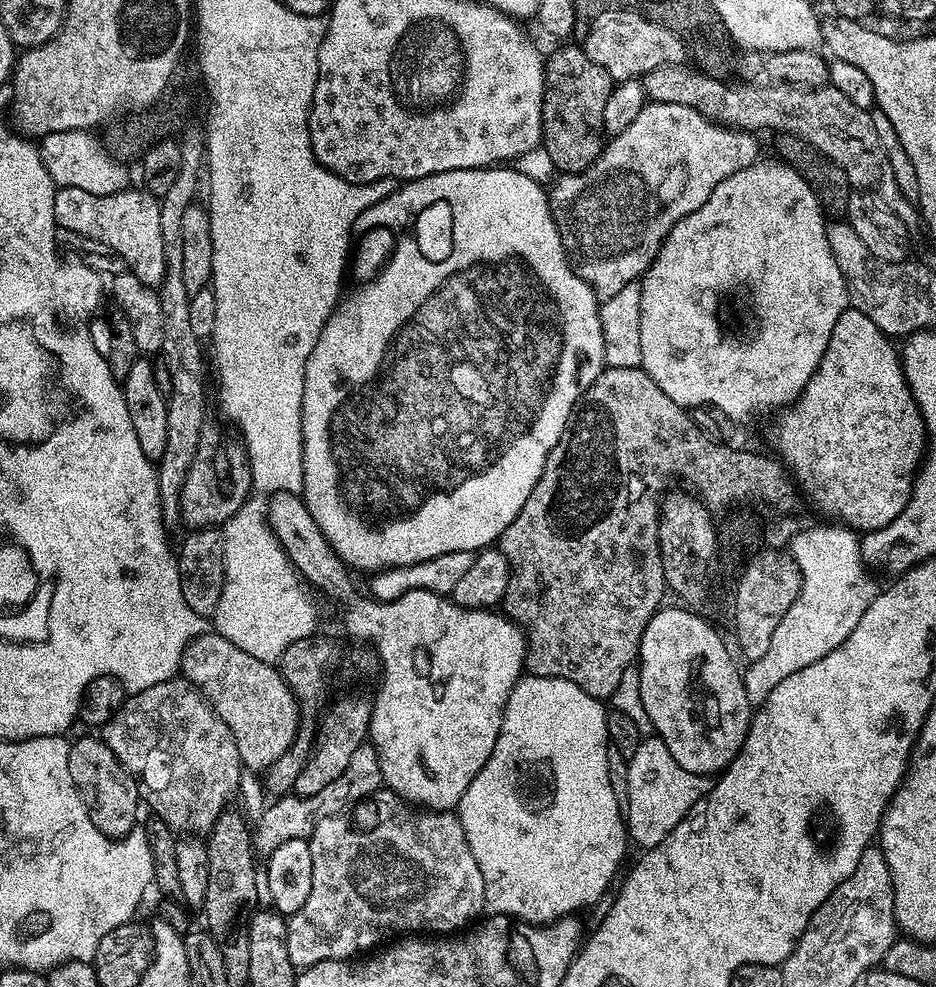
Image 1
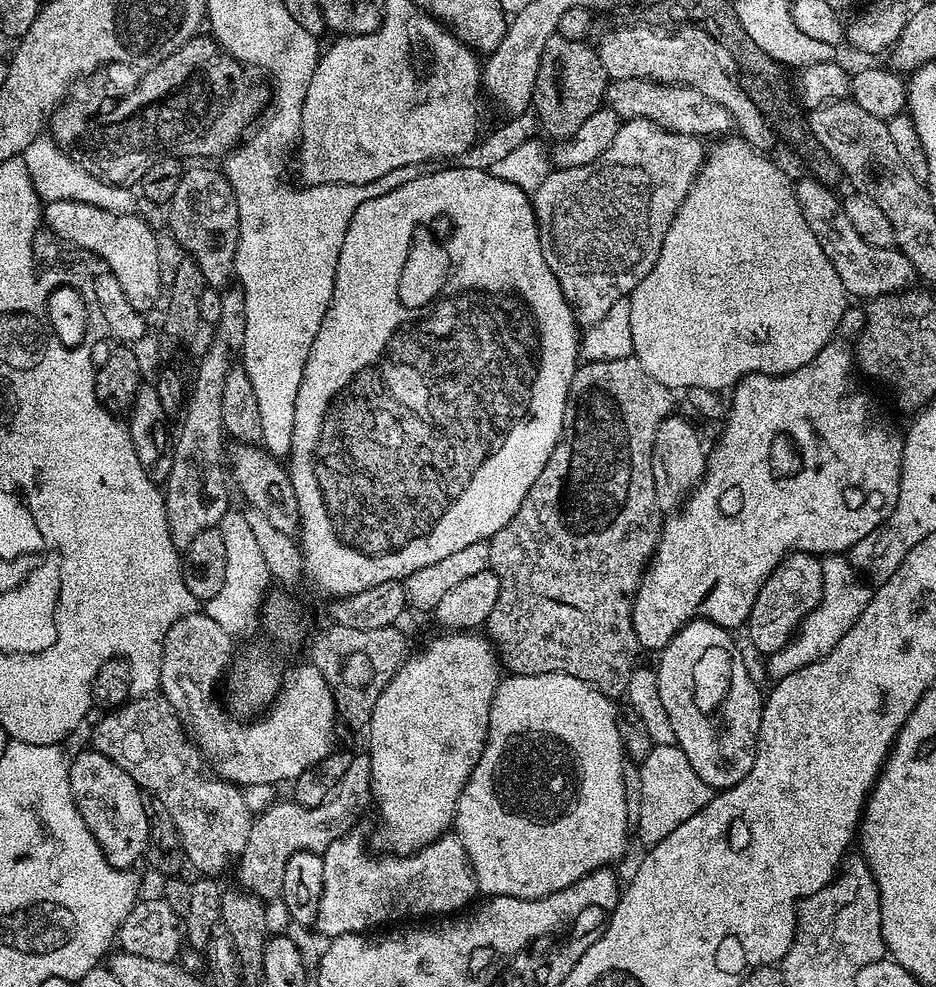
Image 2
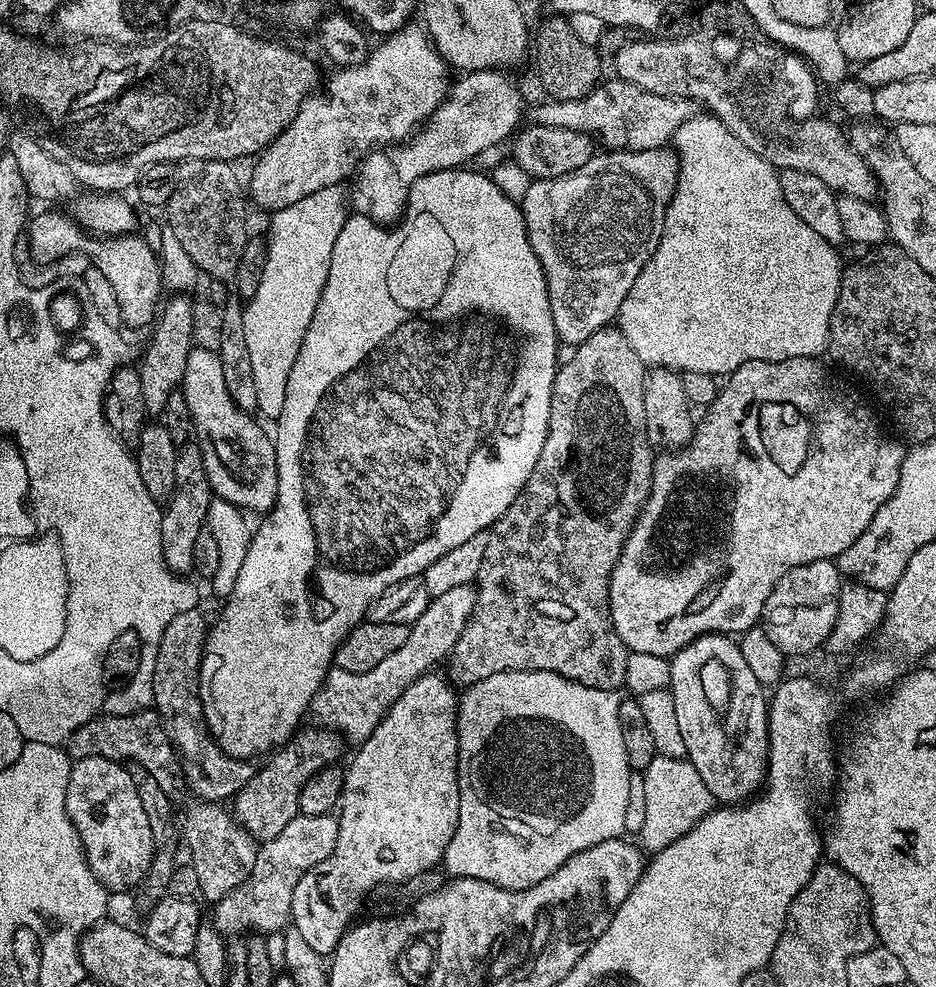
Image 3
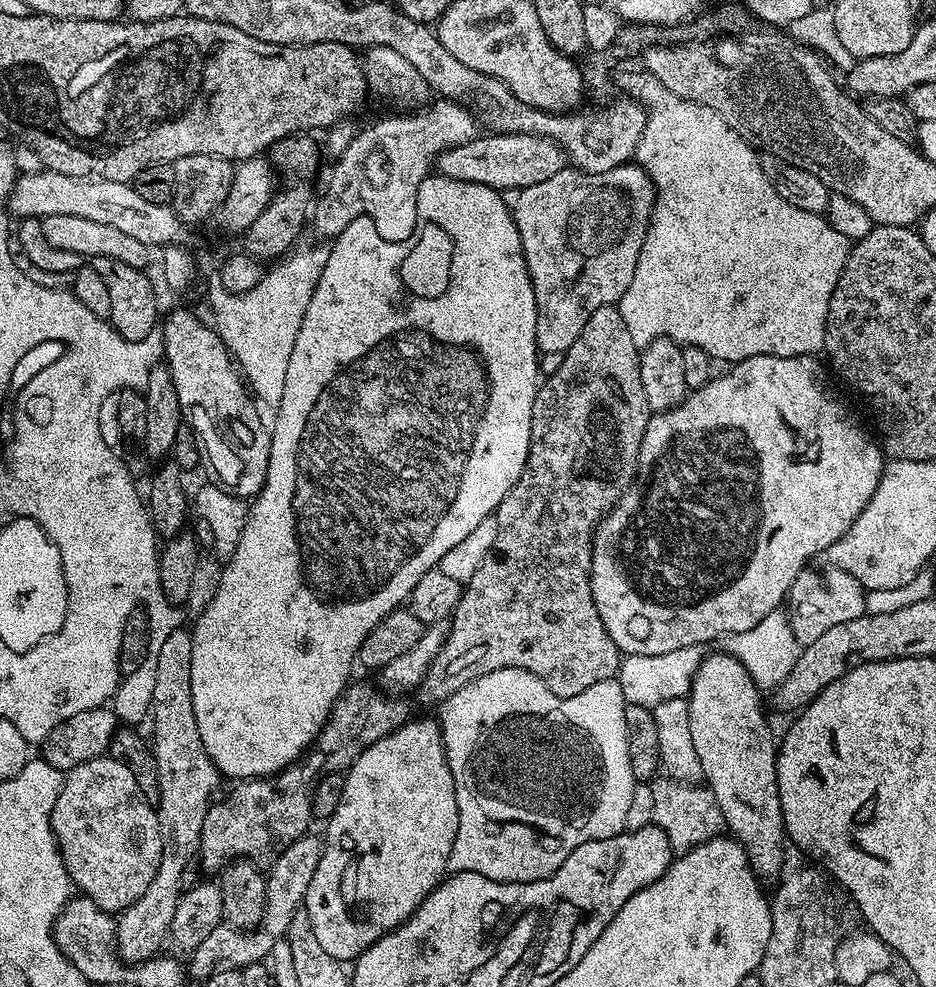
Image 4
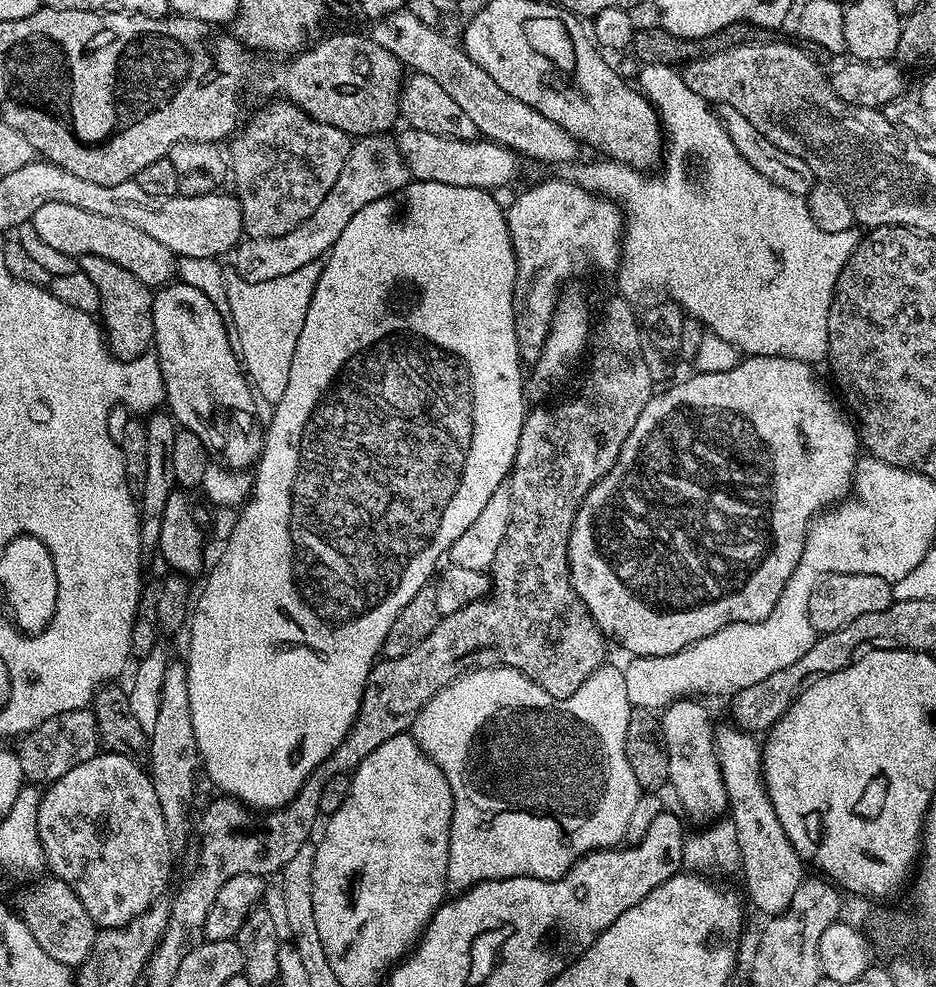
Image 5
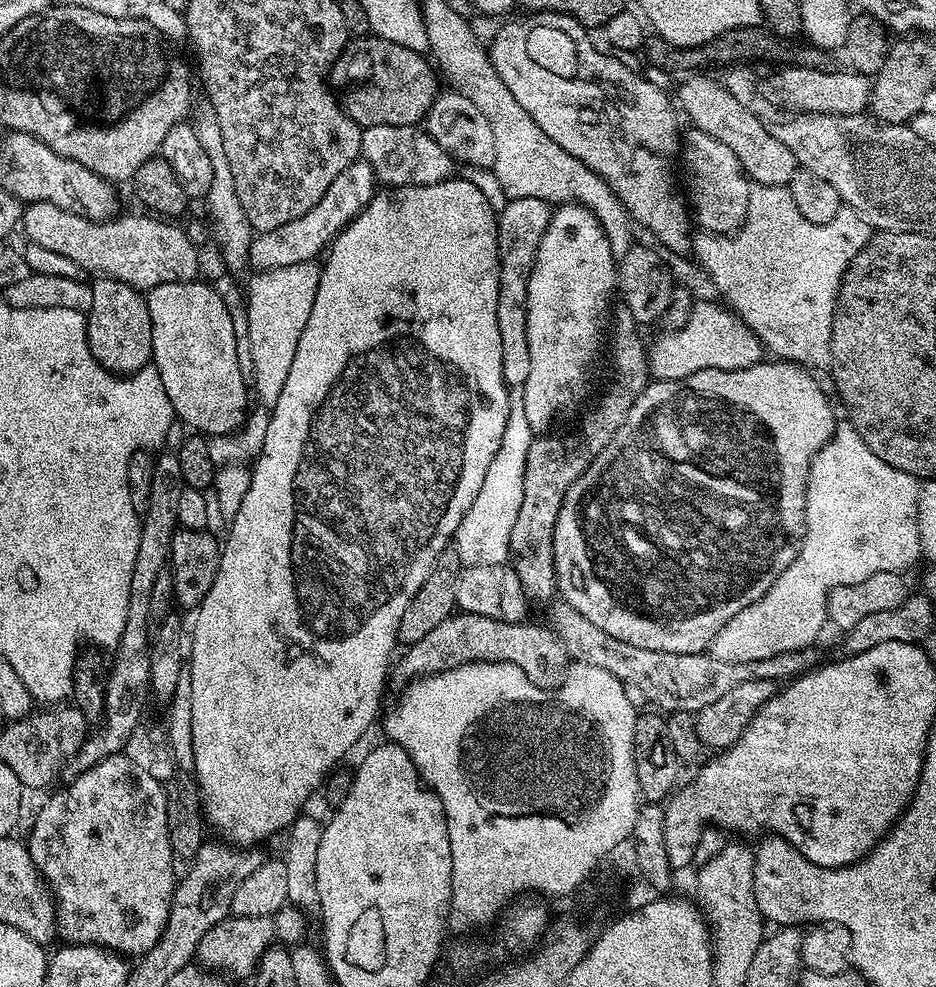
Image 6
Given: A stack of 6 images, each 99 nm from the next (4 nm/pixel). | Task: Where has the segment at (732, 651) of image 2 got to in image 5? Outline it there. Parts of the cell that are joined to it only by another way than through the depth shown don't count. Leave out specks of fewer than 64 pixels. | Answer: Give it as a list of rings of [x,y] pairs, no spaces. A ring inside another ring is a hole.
[[[731,726],[732,728],[720,728],[715,729],[715,748],[717,761],[720,764],[722,782],[725,783],[725,788],[728,791],[728,799],[730,801],[730,819],[734,822],[734,826],[738,830],[738,850],[740,851],[740,868],[742,873],[744,872],[744,888],[748,891],[748,896],[752,899],[752,904],[760,912],[765,912],[765,917],[771,918],[779,913],[785,912],[790,906],[790,902],[794,898],[794,890],[798,890],[798,886],[806,878],[805,861],[801,860],[800,855],[794,850],[794,846],[786,838],[786,834],[782,830],[782,826],[778,822],[778,814],[774,814],[774,806],[768,800],[768,790],[764,786],[764,754],[762,751],[762,744],[759,739],[753,733],[744,731],[739,726]]]

